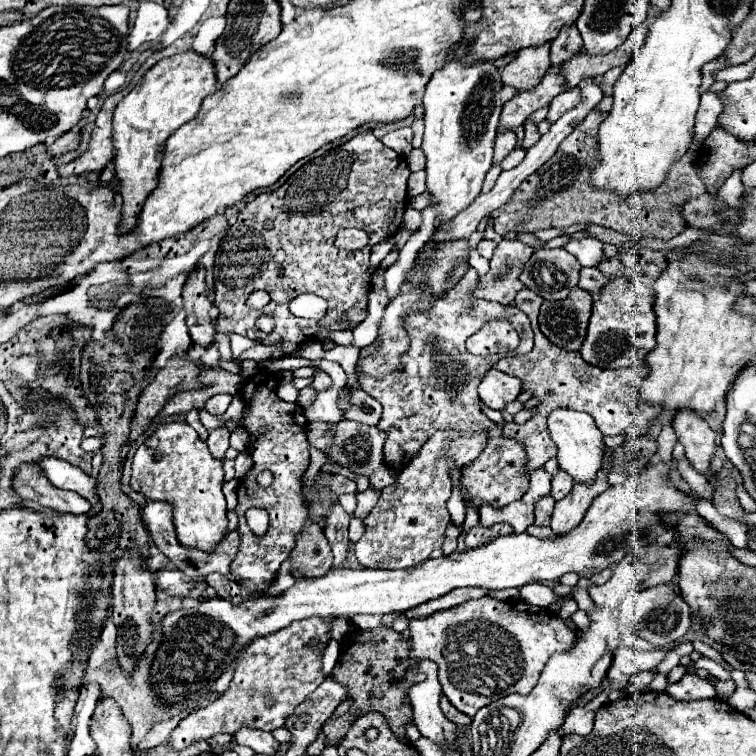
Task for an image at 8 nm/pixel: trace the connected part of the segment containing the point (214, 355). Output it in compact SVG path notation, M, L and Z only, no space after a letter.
M210 346L204 354L202 354L202 364L204 366L210 366L214 370L218 370L218 364L220 364L220 354L218 354L218 348L216 346Z

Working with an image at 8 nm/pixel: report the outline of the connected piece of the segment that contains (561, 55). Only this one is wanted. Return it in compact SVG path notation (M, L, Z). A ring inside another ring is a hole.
M576 24L564 26L558 34L558 38L552 42L552 50L550 50L552 66L556 66L558 62L570 60L574 54L580 52L580 48L582 48L582 40L580 40L580 32L578 32Z

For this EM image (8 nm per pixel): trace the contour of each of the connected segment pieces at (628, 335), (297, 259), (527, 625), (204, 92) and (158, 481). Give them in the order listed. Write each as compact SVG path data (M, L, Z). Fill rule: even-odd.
M612 278L604 288L600 288L600 296L592 304L588 334L580 348L580 356L598 368L626 368L644 362L646 354L656 346L654 336L656 312L652 286L646 280L634 284L632 278Z
M364 128L360 134L350 138L340 146L340 152L348 152L352 156L352 168L348 168L348 184L344 184L344 192L328 204L328 208L320 208L320 212L288 212L276 228L268 228L268 232L256 232L256 228L244 228L244 224L232 224L220 242L220 250L214 262L214 290L218 306L218 324L262 344L282 342L282 348L274 352L272 358L280 358L288 352L294 352L300 342L314 340L322 326L328 328L352 328L360 320L366 318L366 278L368 278L368 258L374 244L394 236L402 228L402 216L406 210L406 180L410 176L410 168L406 158L396 154L392 148L386 148L370 128ZM342 228L362 228L370 234L370 242L362 250L342 250L334 246L334 238ZM278 248L286 250L286 258L282 264L274 264L272 256ZM254 290L266 290L270 294L270 304L264 310L248 310L246 298ZM306 292L314 292L316 296L328 302L328 312L322 320L306 320L296 318L288 306L290 302ZM266 314L276 326L270 334L258 330L256 320Z
M488 596L478 600L468 600L460 606L448 608L444 612L436 612L424 620L410 622L410 644L408 660L428 658L438 664L438 680L442 684L444 696L456 706L460 712L470 718L490 700L498 700L510 694L528 696L538 682L538 676L548 662L548 658L556 652L568 652L576 642L576 634L550 610L526 604L522 600L492 600Z
M186 50L158 60L144 72L138 84L118 102L114 110L114 148L116 148L116 176L120 178L120 194L124 198L120 232L128 232L136 226L136 214L140 212L148 192L156 188L156 176L160 170L162 148L168 136L172 136L182 124L192 120L202 100L218 90L216 66L210 58Z
M186 422L160 424L134 454L132 488L150 500L168 500L174 504L174 526L184 546L212 550L226 534L226 498L222 494L222 460L214 458L206 442Z

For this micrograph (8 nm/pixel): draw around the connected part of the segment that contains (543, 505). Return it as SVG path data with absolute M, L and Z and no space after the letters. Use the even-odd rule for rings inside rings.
M544 496L542 500L538 500L536 504L536 512L534 512L534 524L536 526L542 526L542 524L550 524L550 514L552 514L552 508L554 508L554 498L552 496Z

